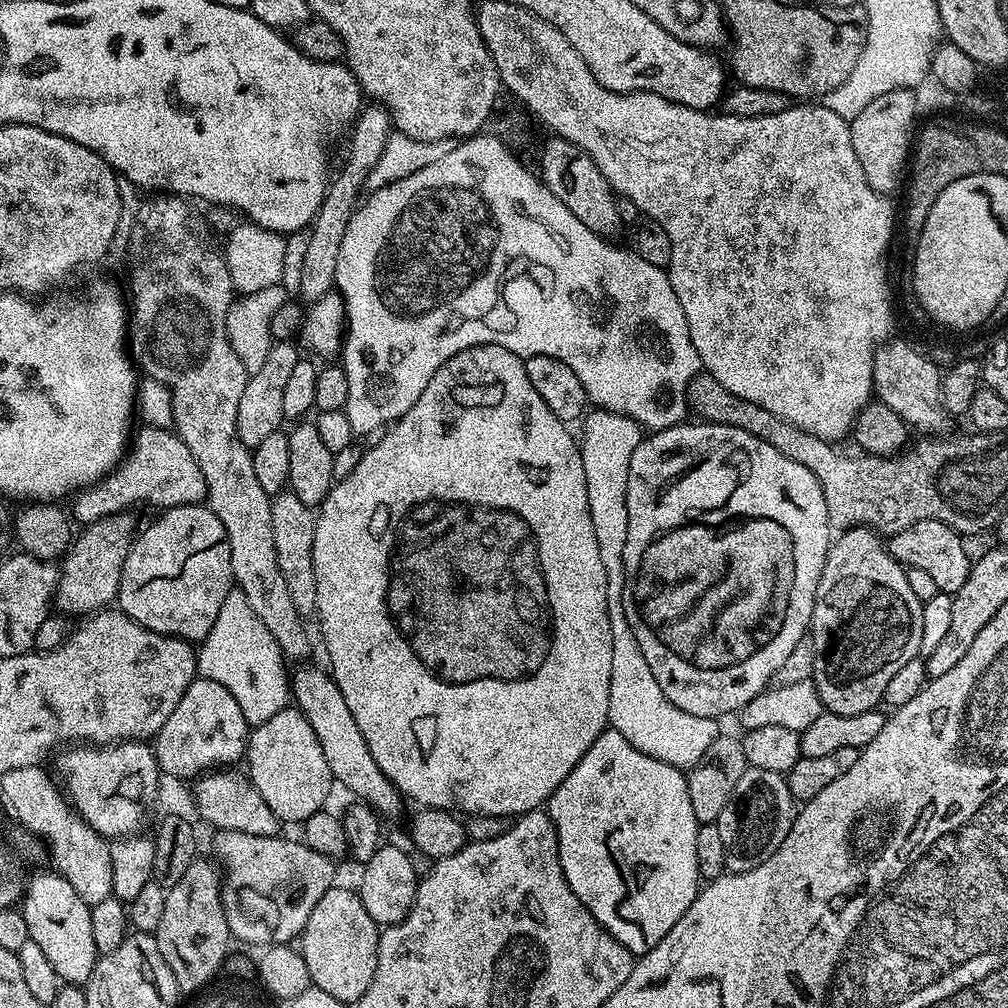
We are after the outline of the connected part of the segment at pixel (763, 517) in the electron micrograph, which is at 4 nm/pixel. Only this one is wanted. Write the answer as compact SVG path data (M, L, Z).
M681 422L672 428L645 435L630 458L626 482L628 525L624 551L624 609L626 622L630 622L634 638L638 638L638 646L642 646L642 654L646 657L646 666L650 666L650 674L654 674L654 682L662 686L662 694L666 694L678 710L721 718L727 712L739 713L746 702L769 687L774 670L786 662L790 650L798 646L798 638L809 631L818 582L830 547L828 511L826 498L822 498L822 486L818 486L814 474L810 474L806 466L786 458L786 454L778 454L774 446L766 446L766 442L754 438L754 434L746 434L746 430L711 422L688 423Z

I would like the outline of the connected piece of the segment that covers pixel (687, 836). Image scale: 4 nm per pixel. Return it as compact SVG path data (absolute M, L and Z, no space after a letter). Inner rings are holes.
M605 730L596 739L594 746L590 746L590 750L586 750L586 754L582 754L578 766L574 766L574 770L570 770L566 782L562 782L562 786L558 786L558 790L554 790L554 794L547 802L546 811L548 817L554 822L560 865L570 890L574 890L574 894L586 906L586 910L590 910L592 917L622 946L626 946L626 950L630 950L633 957L645 956L650 949L658 946L658 942L662 942L662 938L666 938L666 934L670 934L670 930L674 930L674 926L682 918L682 914L686 914L686 910L690 910L694 898L702 887L694 843L701 824L694 818L694 810L690 807L687 775L681 769L670 766L658 758L650 758L650 754L642 754L642 750L630 746L630 742L626 742L626 738L622 738L622 734L618 734L615 730Z

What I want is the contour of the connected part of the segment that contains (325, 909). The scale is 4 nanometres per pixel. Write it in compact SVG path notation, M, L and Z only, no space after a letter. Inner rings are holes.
M333 886L318 898L318 906L310 910L298 947L306 958L306 970L310 970L313 985L326 990L326 994L334 994L346 1006L352 1006L366 994L366 986L374 978L381 929L366 914L359 891L340 887Z

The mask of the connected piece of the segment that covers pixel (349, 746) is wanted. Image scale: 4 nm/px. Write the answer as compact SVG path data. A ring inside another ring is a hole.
M300 666L297 672L293 671L290 676L290 696L294 701L295 707L300 709L300 713L306 718L306 722L310 722L311 728L314 730L315 736L318 738L318 746L322 746L322 754L326 754L326 766L330 766L332 771L332 779L337 785L340 784L344 788L349 788L353 792L357 801L369 804L372 809L375 810L381 817L387 818L387 816L396 816L400 811L403 810L405 801L402 799L398 789L394 786L394 782L390 782L390 778L386 778L386 774L382 774L382 770L374 762L374 754L370 754L370 746L366 746L366 742L362 738L362 734L358 730L358 726L354 722L354 714L350 714L350 706L346 706L346 698L342 698L342 690L338 690L335 680L332 679L331 675L327 671L324 672L320 668L304 668L308 666Z

